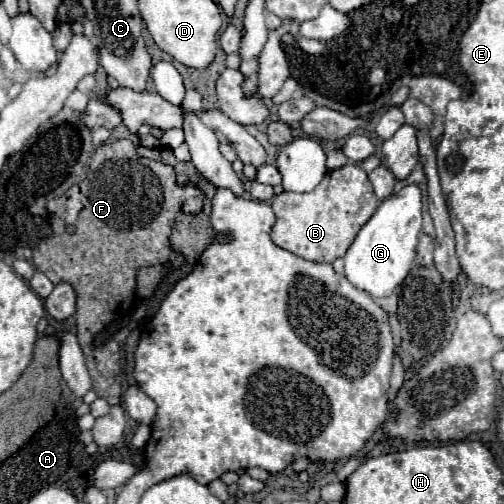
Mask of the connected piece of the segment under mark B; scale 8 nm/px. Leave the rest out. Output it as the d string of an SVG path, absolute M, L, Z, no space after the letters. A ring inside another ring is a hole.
M347 162L345 166L327 172L313 192L283 192L271 198L271 208L277 218L271 230L271 240L279 248L285 248L305 260L331 262L347 252L359 228L373 216L377 206L379 200L367 174L361 170L361 166Z

